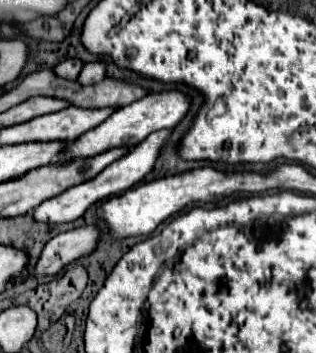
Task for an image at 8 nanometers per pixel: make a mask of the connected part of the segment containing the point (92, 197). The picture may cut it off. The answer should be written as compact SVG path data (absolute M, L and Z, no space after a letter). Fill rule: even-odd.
M168 129L150 133L142 143L134 145L132 149L128 149L128 153L122 159L114 161L110 167L100 171L94 179L84 181L78 187L70 187L62 195L56 195L54 199L46 199L46 203L40 203L32 211L32 217L38 219L38 223L68 223L68 221L78 219L92 203L104 201L104 199L108 199L108 197L112 197L116 193L122 193L122 191L130 189L130 187L134 187L136 183L140 183L144 179L146 173L150 173L150 169L152 169L152 165L154 165L154 161L158 157L158 151L160 151L162 143L168 139L168 135L170 135Z

